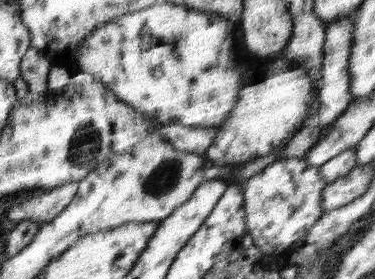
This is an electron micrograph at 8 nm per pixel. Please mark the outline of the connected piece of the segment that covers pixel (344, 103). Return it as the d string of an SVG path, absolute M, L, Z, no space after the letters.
M345 16L338 19L336 22L331 22L328 25L327 41L325 42L325 57L323 61L324 79L321 82L318 91L319 106L318 112L315 116L311 116L307 125L309 127L317 126L321 129L326 129L338 121L338 117L350 104L354 101L349 85L349 65L350 53L352 53L352 46L354 45L354 16Z

